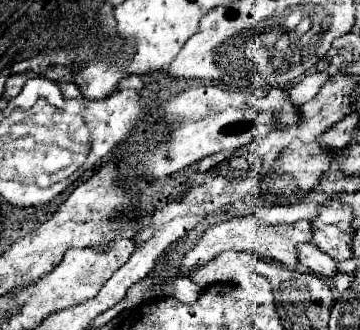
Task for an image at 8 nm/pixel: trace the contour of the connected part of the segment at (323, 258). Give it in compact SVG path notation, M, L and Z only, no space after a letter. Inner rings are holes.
M309 243L297 245L297 257L299 257L299 263L305 265L307 269L311 269L315 275L337 273L337 263L327 253L317 249L315 245L309 245Z

